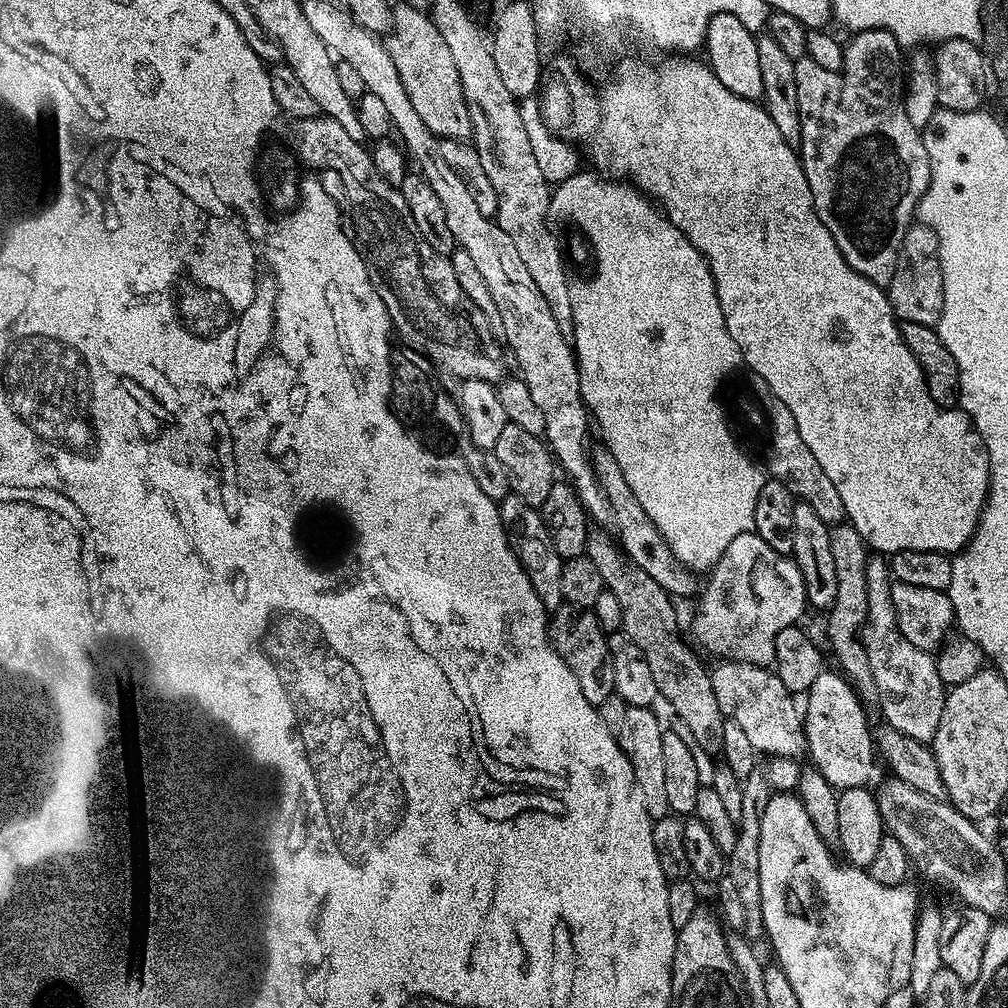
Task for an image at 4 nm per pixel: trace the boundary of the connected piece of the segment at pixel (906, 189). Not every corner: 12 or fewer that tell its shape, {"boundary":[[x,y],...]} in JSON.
{"boundary":[[884,28],[796,60],[816,216],[887,289],[930,182]]}

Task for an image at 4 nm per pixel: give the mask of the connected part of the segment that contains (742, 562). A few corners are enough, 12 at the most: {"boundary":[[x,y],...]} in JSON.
{"boundary":[[753,530],[726,546],[692,620],[701,653],[771,669],[808,604]]}

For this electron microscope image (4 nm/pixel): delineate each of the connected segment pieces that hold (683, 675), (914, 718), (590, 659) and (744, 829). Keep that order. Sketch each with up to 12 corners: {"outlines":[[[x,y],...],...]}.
{"outlines":[[[596,531],[585,555],[623,607],[657,693],[708,755],[724,715],[673,599]],[[889,561],[866,566],[859,642],[883,723],[930,742],[946,685],[902,638]],[[561,604],[550,616],[552,649],[582,698],[615,693],[608,636],[591,608]],[[765,769],[742,781],[738,842],[726,854],[726,875],[746,917],[743,935],[766,936],[758,878],[760,813],[769,795]]]}

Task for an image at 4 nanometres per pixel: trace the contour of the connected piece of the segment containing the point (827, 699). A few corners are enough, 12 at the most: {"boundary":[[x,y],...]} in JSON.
{"boundary":[[839,671],[802,704],[807,755],[837,790],[872,776],[874,734]]}

